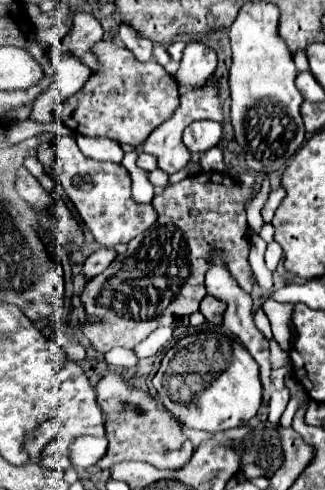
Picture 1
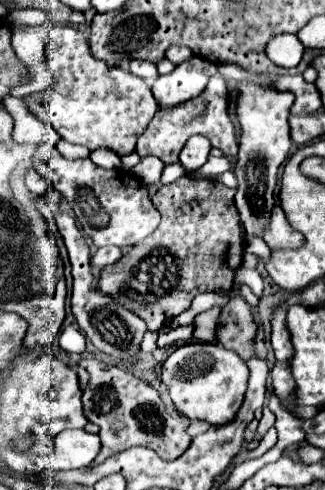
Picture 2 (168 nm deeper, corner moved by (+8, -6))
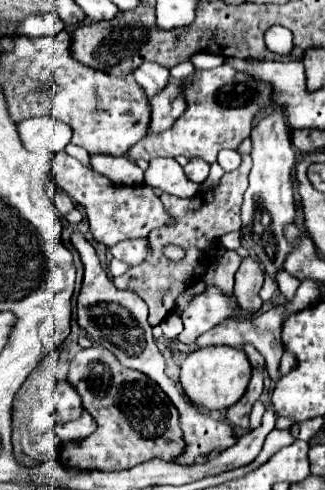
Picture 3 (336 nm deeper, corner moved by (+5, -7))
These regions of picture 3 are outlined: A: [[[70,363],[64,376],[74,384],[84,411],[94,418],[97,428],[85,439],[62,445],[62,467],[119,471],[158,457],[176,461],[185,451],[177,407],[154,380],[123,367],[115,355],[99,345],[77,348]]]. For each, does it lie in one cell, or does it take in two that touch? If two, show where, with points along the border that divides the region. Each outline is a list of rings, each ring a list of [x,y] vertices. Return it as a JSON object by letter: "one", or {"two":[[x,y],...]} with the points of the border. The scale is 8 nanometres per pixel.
{"A":"one"}

